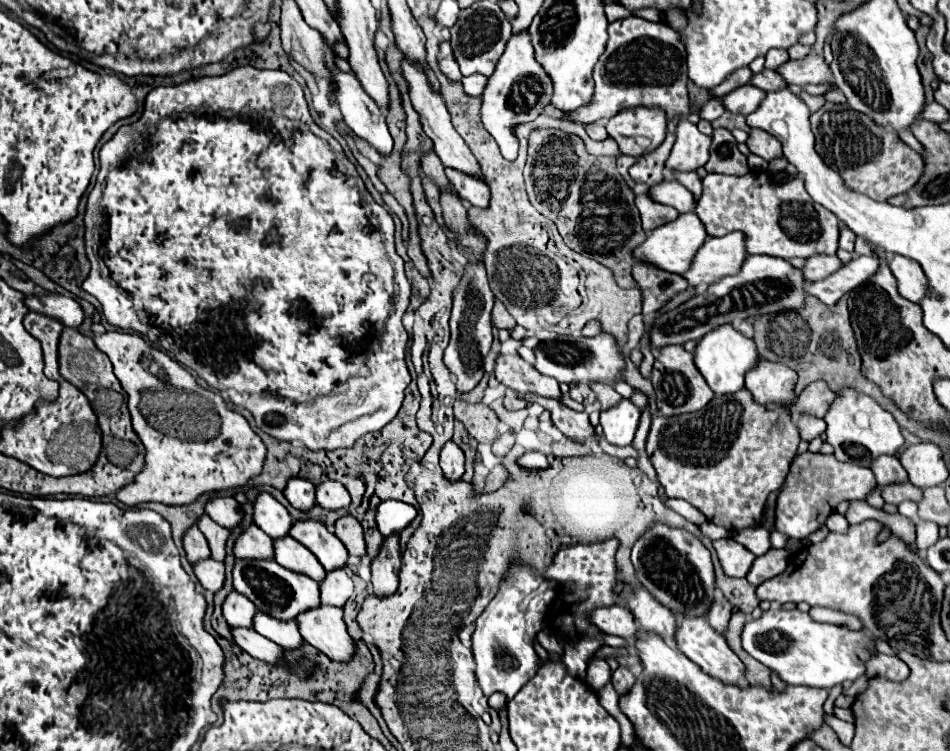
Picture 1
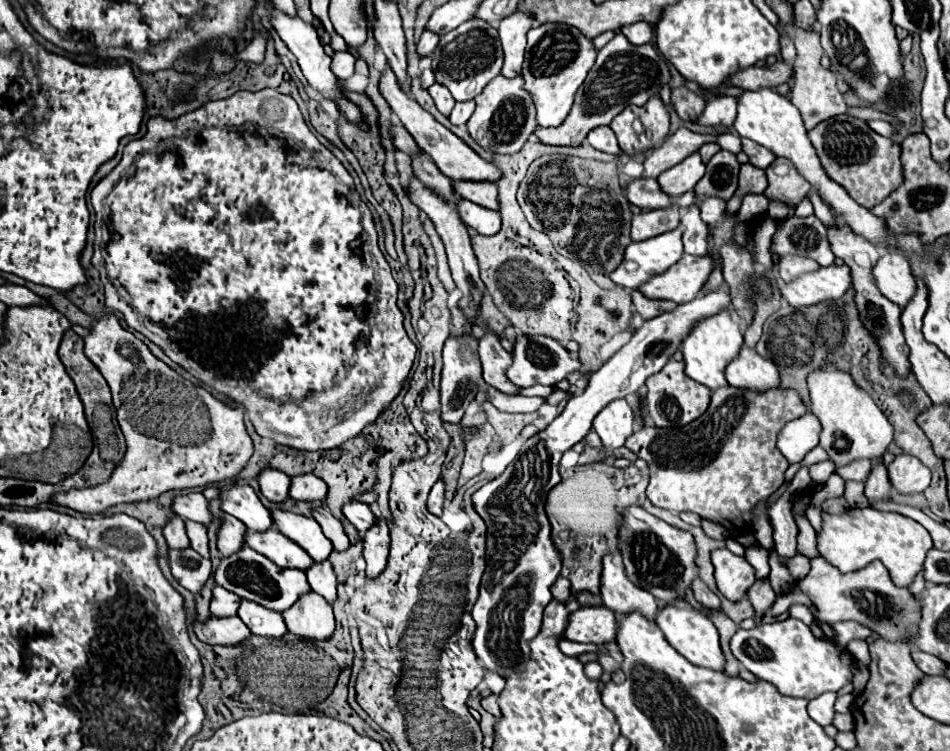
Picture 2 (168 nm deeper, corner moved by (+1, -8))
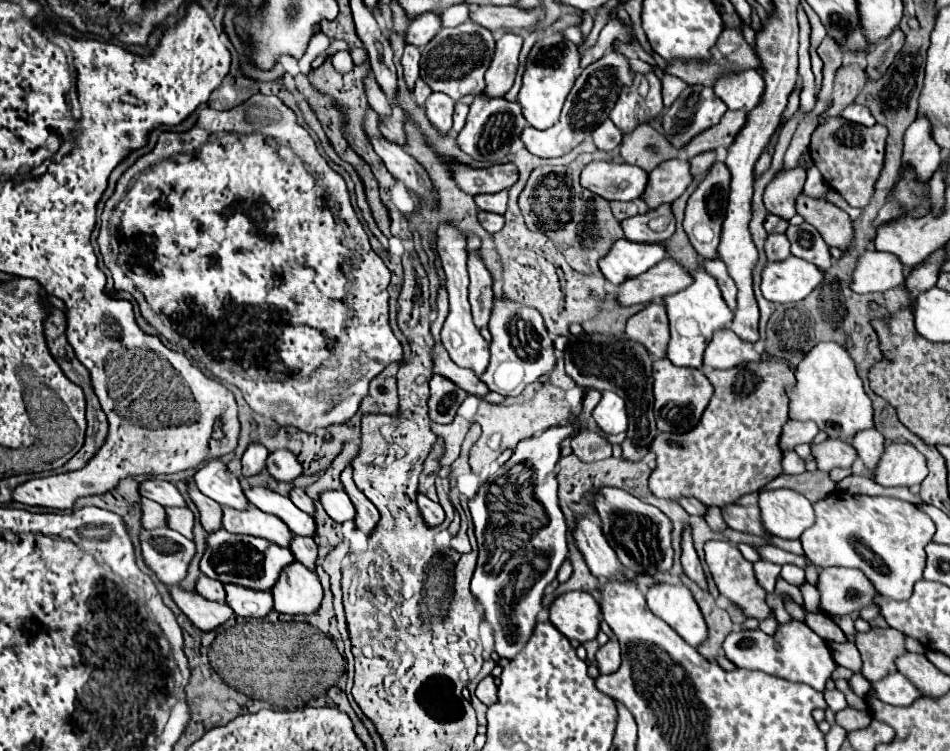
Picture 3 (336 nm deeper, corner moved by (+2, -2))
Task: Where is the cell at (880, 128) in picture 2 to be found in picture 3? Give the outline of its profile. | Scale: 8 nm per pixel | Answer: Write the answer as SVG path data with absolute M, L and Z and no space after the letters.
M850 104L842 110L840 118L844 120L850 120L850 122L856 122L856 124L862 124L862 126L874 126L876 120L874 116L870 114L870 110L866 106L860 106L860 104Z

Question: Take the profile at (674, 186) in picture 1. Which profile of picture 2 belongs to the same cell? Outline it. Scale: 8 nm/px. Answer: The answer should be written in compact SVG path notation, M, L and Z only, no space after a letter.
M637 178L631 182L627 188L627 200L643 210L673 206L673 198L665 196L665 192L659 188L659 182L653 178Z

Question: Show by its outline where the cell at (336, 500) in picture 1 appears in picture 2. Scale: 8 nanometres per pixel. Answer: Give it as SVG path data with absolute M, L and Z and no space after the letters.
M313 474L297 476L291 480L289 496L293 500L305 500L305 502L323 502L327 498L327 484L319 480Z

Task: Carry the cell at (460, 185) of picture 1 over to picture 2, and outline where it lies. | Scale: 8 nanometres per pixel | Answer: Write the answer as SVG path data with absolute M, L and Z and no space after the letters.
M459 200L457 208L459 208L461 220L465 224L469 224L471 228L475 228L479 234L491 236L491 234L499 232L499 228L501 228L499 212L491 212L487 208L479 208L477 204L471 204L469 200Z

